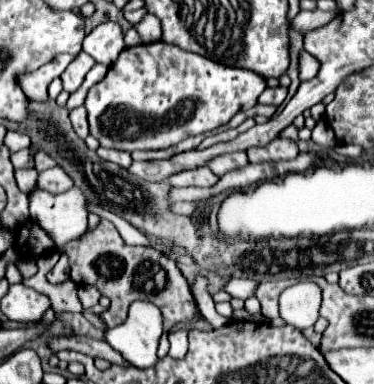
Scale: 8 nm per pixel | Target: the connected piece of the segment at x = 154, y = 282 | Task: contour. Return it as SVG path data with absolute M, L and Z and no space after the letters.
M102 219L96 229L66 243L64 251L70 261L70 279L76 285L94 285L102 295L110 297L110 309L108 313L102 313L102 319L108 327L123 323L130 304L136 299L144 299L160 307L164 325L194 323L200 319L200 311L190 293L190 285L176 263L164 253L160 253L156 259L154 247L126 245L110 221Z

